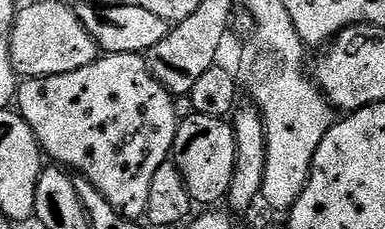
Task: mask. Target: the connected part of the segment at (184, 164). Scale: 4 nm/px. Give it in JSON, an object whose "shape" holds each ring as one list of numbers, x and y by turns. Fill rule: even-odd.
{"shape":[[194,113,190,118,182,118,178,121,177,135,175,136,171,160,177,165,177,171,183,176,183,184,198,207,212,207,209,206,212,202,217,202,220,198,222,201,228,195,231,184,233,183,233,177,235,176,236,151,235,132,232,125,226,119,212,118,211,116]]}

